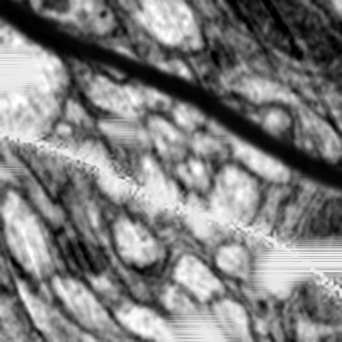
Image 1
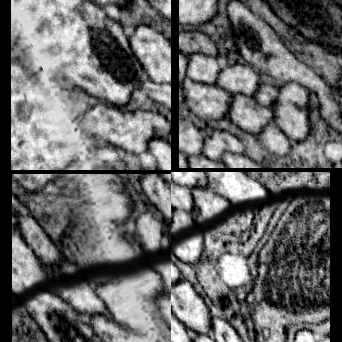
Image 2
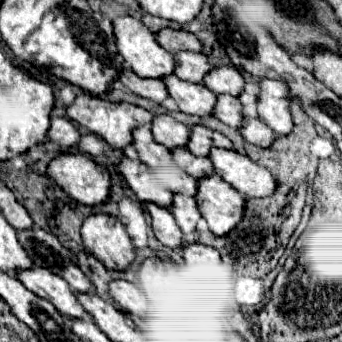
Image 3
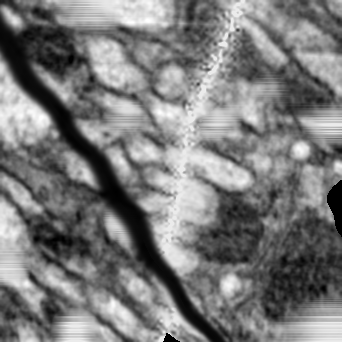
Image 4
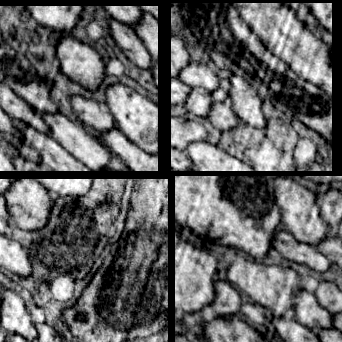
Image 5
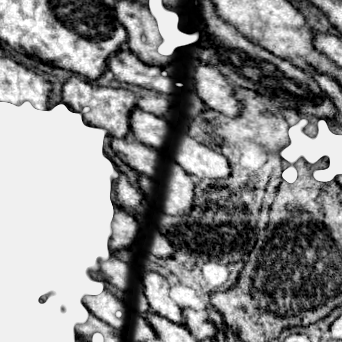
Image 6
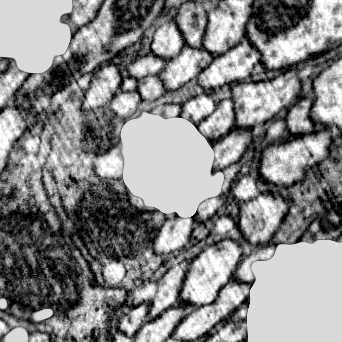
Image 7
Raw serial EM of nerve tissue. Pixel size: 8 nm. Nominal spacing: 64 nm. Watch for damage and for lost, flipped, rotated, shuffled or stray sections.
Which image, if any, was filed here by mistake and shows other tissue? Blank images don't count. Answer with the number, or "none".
none

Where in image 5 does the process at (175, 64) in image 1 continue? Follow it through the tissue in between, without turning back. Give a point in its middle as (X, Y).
(334, 206)

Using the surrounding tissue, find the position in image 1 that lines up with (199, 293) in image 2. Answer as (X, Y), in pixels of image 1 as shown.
(240, 299)

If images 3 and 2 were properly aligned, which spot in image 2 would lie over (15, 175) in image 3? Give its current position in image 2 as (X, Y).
(33, 196)

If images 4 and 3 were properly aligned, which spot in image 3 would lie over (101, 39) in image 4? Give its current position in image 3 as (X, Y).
(124, 16)

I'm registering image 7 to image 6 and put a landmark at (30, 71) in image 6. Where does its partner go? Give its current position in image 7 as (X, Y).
(324, 69)

